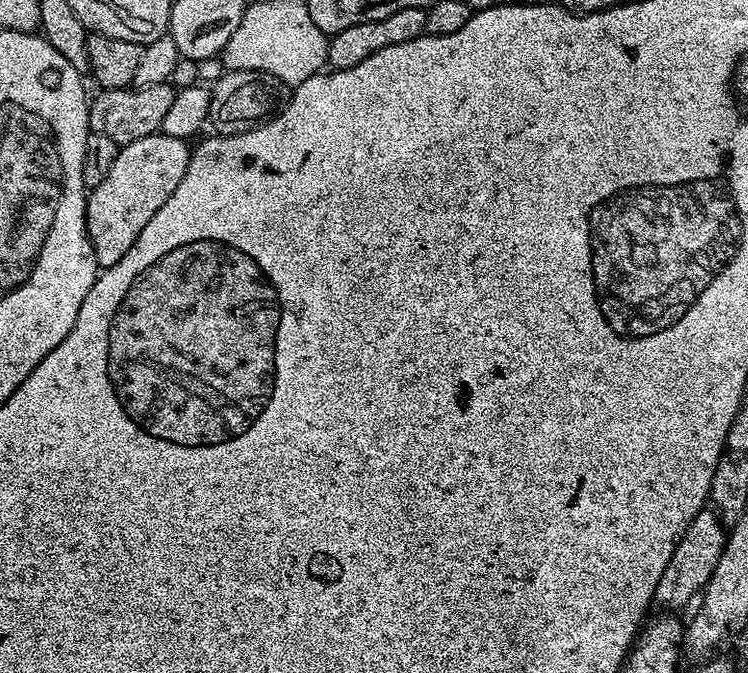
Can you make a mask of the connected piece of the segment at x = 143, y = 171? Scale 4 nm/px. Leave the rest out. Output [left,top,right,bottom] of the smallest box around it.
[87,134,191,269]

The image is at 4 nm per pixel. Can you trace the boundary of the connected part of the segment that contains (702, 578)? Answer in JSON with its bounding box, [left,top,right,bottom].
[655,507,726,610]

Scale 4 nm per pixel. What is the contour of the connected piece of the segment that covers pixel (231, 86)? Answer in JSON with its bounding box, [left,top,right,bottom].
[208,70,290,138]

